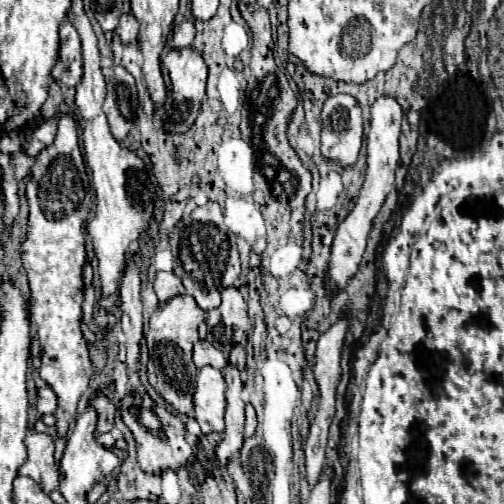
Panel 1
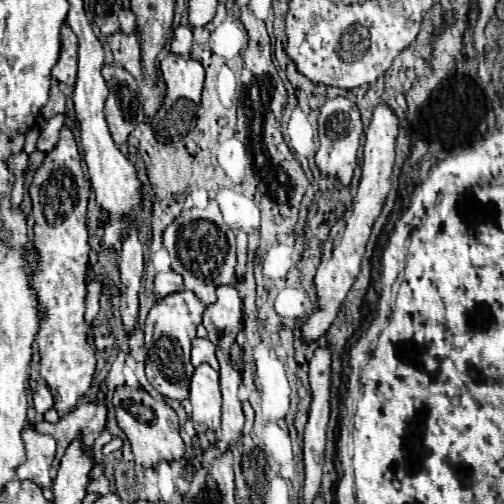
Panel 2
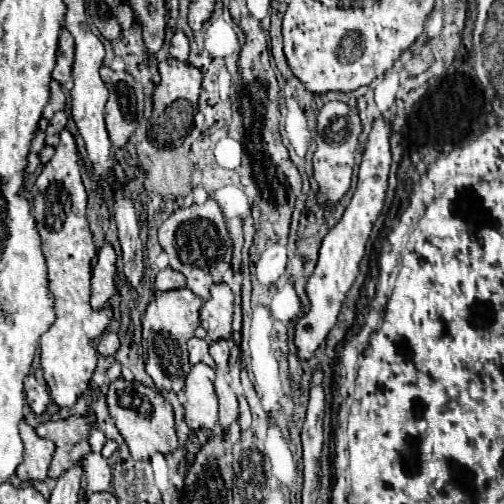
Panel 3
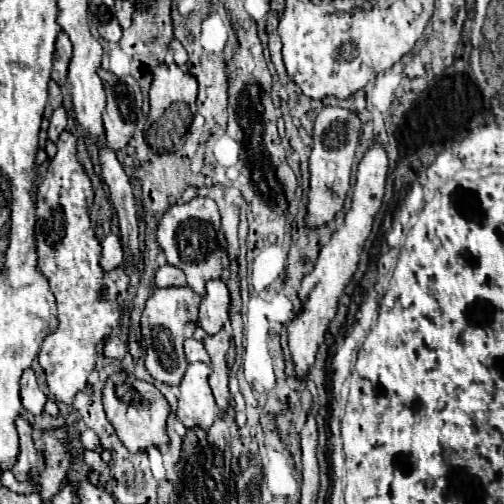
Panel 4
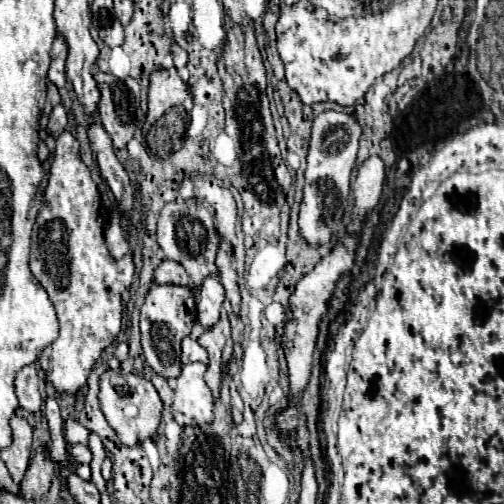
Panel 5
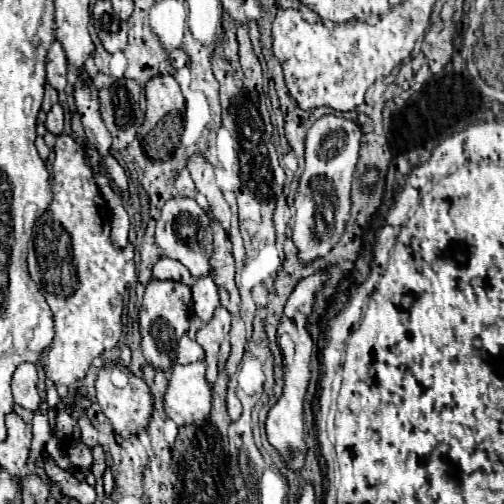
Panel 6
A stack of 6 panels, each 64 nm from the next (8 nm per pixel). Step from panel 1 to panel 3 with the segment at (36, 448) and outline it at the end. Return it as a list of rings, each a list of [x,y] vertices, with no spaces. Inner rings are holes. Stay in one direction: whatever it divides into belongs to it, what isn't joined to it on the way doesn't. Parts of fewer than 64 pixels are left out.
[[[26,422],[20,424],[20,436],[22,442],[26,446],[26,454],[24,454],[24,462],[20,464],[20,468],[16,470],[16,476],[26,482],[34,482],[34,480],[46,480],[48,478],[48,466],[52,462],[52,454],[54,454],[54,444],[48,438],[40,438],[32,426],[28,426]]]

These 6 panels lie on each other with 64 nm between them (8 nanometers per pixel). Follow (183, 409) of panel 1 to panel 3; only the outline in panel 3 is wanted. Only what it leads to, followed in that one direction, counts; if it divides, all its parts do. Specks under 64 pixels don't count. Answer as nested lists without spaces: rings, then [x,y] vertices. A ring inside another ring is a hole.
[[[188,288],[156,292],[154,300],[148,304],[146,314],[142,316],[144,344],[146,344],[146,372],[154,380],[154,386],[164,392],[182,392],[184,380],[190,372],[188,348],[186,342],[194,336],[194,330],[200,326],[200,308],[202,300]]]

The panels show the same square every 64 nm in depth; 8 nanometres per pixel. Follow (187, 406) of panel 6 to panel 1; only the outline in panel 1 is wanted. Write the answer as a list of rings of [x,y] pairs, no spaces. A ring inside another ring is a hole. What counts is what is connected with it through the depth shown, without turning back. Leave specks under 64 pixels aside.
[[[204,366],[196,378],[194,394],[194,418],[198,420],[204,434],[224,430],[224,410],[226,410],[226,382],[220,370]]]

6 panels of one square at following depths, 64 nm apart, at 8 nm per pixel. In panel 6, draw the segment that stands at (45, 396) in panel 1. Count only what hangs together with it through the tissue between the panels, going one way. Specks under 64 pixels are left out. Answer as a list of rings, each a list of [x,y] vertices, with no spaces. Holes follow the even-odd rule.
[[[20,364],[14,372],[12,378],[12,392],[14,392],[14,400],[16,404],[20,404],[26,410],[38,410],[40,404],[40,396],[38,396],[38,374],[36,374],[36,366],[34,364]]]

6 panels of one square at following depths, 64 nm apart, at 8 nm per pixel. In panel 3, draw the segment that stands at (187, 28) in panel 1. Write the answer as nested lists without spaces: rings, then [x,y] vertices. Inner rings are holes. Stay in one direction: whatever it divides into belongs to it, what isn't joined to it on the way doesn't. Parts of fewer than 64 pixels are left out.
[[[180,30],[174,32],[172,40],[170,40],[170,56],[176,60],[188,60],[188,52],[190,52],[190,44],[188,44],[188,36]]]

